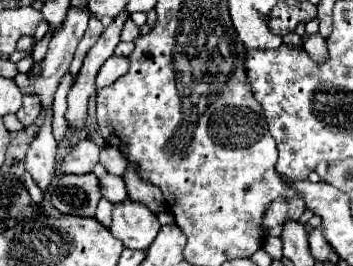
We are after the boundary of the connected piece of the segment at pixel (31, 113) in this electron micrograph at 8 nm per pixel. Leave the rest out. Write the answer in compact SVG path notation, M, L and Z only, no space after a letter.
M23 95L23 107L17 111L17 119L29 127L41 113L41 105L39 105L39 97L33 97L33 95Z

